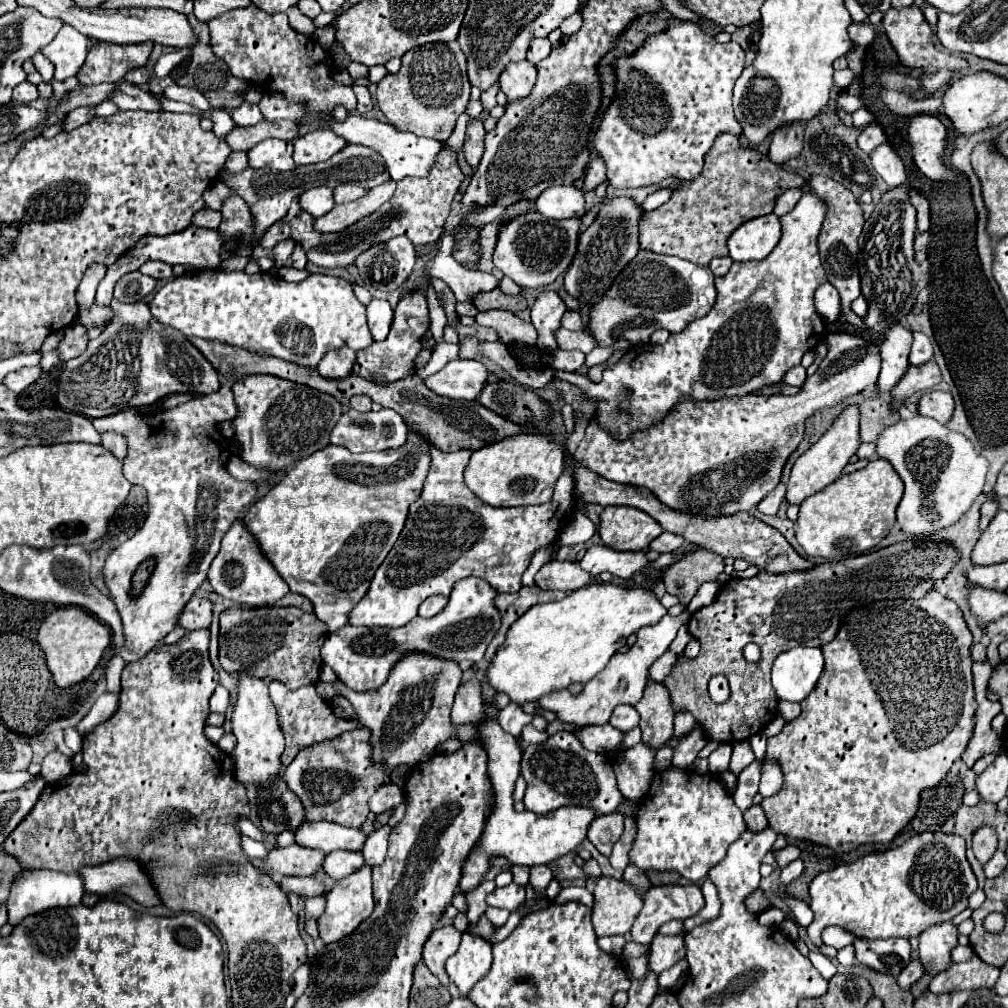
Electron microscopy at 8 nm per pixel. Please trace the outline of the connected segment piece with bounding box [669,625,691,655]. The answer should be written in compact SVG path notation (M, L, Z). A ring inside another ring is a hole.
M685 625L685 627L681 627L681 629L679 629L677 637L675 637L675 639L673 639L673 643L669 645L669 651L677 653L677 655L681 655L681 653L683 653L683 649L685 649L685 645L689 643L689 639L691 639L691 635L689 635L687 625Z

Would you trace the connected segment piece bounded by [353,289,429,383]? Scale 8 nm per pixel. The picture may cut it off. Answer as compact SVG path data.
M421 291L407 293L395 307L395 317L391 325L391 333L385 341L375 341L371 347L357 351L357 361L353 367L353 373L367 379L367 381L385 381L393 383L407 375L415 375L415 357L421 351L421 339L425 331L429 329L429 311L427 311L427 299Z

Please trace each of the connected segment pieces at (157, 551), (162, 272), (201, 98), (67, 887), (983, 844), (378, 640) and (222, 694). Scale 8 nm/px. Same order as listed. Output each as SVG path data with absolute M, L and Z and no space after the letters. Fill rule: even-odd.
M221 385L219 391L211 395L199 395L173 409L160 409L160 412L140 415L139 410L129 408L109 417L93 419L93 425L97 431L113 429L115 433L121 433L127 439L129 451L123 461L123 475L131 485L141 485L147 491L147 505L149 505L143 527L125 543L121 543L117 549L113 549L103 569L105 585L109 587L111 597L117 603L119 615L123 619L125 647L121 649L121 657L127 663L147 655L155 645L161 643L161 639L171 629L175 629L181 609L187 605L191 595L205 581L209 565L219 551L223 535L229 531L231 523L237 521L247 511L247 505L251 505L251 501L255 501L259 495L259 485L251 481L237 481L225 469L231 453L227 453L229 441L221 435L219 423L233 419L235 415L237 415L237 405L233 401L233 393L227 385ZM145 559L153 559L155 569L147 579L147 585L143 587L143 591L137 597L133 597L131 577Z
M147 261L139 271L143 271L143 275L149 275L153 279L169 279L173 275L173 267L161 261Z
M169 85L163 93L167 99L175 99L175 101L187 101L203 111L209 109L209 101L205 99L205 95L193 87L181 87L181 85Z
M41 869L33 875L17 879L17 883L13 885L11 897L7 901L9 923L15 927L29 915L35 915L53 907L75 907L81 903L81 897L83 897L83 881L79 881L77 875L65 875L65 873Z
M983 825L973 833L973 853L981 863L987 863L997 851L997 831L991 825Z
M481 577L459 579L453 587L453 593L443 613L431 619L415 617L413 621L407 623L407 627L399 627L399 629L345 625L337 633L331 633L321 649L323 663L329 665L337 673L337 677L353 691L377 689L381 685L381 677L387 677L397 657L403 657L403 653L407 651L435 653L439 657L447 657L455 661L471 659L479 663L485 655L487 645L491 643L493 635L501 625L501 613L495 607L497 595L499 591L493 589Z
M217 685L211 697L211 711L225 711L229 707L229 691L223 685Z

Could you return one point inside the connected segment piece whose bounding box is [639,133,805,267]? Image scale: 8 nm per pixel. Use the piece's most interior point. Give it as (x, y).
(737, 183)

